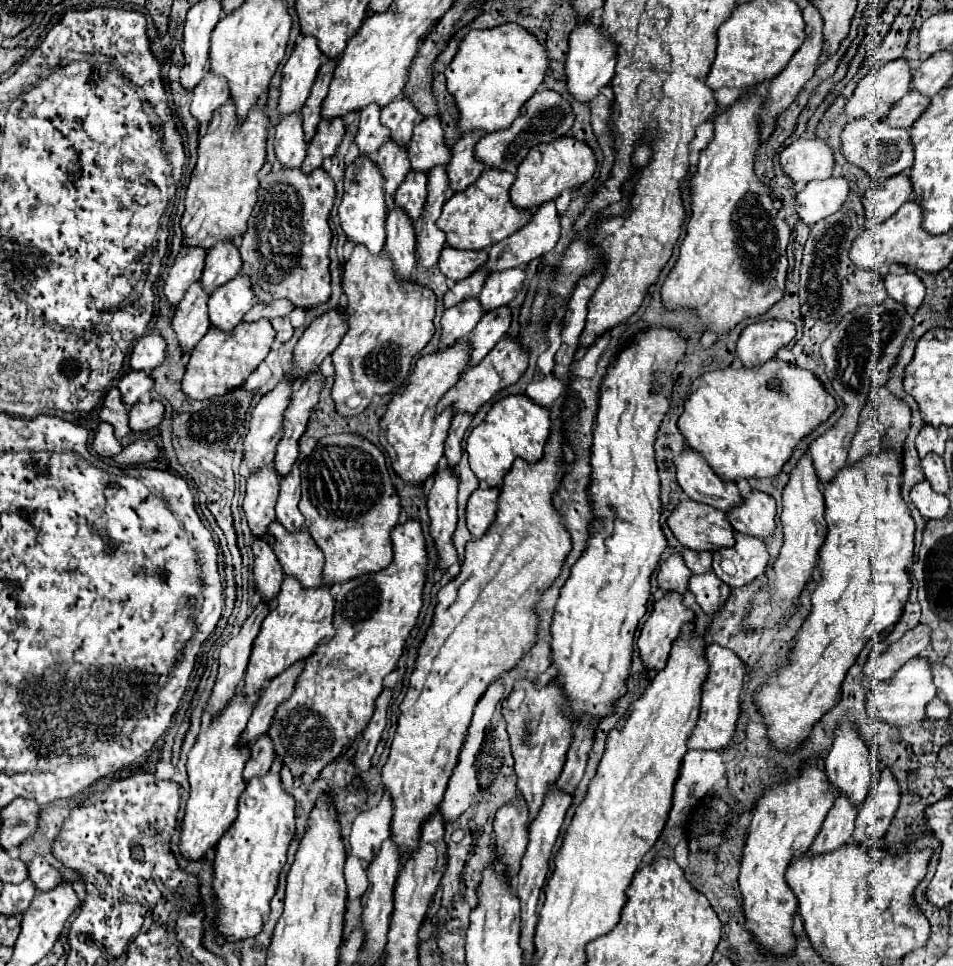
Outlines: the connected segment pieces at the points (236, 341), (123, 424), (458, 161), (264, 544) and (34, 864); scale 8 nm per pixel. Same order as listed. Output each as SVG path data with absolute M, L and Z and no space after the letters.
M273 318L271 322L269 320L241 322L241 324L237 324L237 328L229 330L229 332L223 332L219 328L209 328L209 332L191 350L191 358L189 358L189 364L185 368L185 376L181 382L183 392L195 400L205 400L215 394L225 394L225 392L241 386L247 380L247 376L269 354L271 342L275 340L273 328L277 330L279 342L287 342L293 336L293 326L291 326L289 318Z
M109 388L103 408L101 408L101 420L109 422L115 426L115 436L123 438L131 432L129 428L129 408L123 404L119 388Z
M483 130L465 132L461 140L451 148L453 158L449 162L449 178L451 178L453 192L465 190L469 184L473 184L481 176L483 170L487 170L487 166L473 156L475 146L483 138L483 134L485 134Z
M255 536L251 548L253 548L253 556L255 556L255 564L253 564L255 586L261 592L263 600L269 602L279 594L283 570L281 570L281 564L279 564L273 548L269 546L269 542L265 538Z
M35 856L29 862L29 878L37 886L37 890L51 890L61 882L61 872L55 870L43 856Z

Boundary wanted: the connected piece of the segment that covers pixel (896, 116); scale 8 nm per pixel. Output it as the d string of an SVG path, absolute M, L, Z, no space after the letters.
M911 90L907 96L903 96L903 98L895 104L895 108L887 114L885 122L887 122L887 124L893 124L893 126L909 128L909 126L929 108L929 102L931 102L929 96Z

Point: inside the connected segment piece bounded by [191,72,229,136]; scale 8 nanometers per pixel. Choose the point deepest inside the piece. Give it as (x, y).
(213, 90)

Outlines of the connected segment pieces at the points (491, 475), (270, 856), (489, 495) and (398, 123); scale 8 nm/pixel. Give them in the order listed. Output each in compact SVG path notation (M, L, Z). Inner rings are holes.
M509 394L503 400L495 402L481 422L467 438L469 466L475 476L487 486L501 486L503 476L509 472L515 458L537 462L543 456L545 442L549 438L551 420L549 410L533 402L525 394Z
M267 772L265 776L255 776L247 782L245 792L239 800L239 816L231 824L231 828L223 834L217 844L217 856L213 860L215 866L215 908L217 908L217 930L229 938L245 940L249 936L257 936L261 932L263 920L269 914L269 902L275 896L281 868L287 862L287 848L295 836L295 798L283 790L281 774Z
M477 488L467 502L467 528L473 538L481 538L497 514L499 488Z
M401 96L399 100L393 100L381 110L381 122L389 126L391 138L401 144L407 144L411 140L415 122L419 118L421 114L415 108L415 104L409 100L409 96Z

